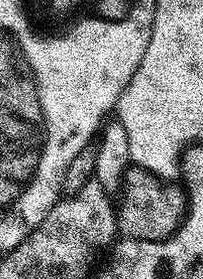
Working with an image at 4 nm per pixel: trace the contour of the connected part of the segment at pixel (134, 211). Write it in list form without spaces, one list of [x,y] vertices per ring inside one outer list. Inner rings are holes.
[[[129,166],[121,178],[119,196],[115,203],[117,230],[126,239],[159,241],[174,235],[187,210],[187,195],[180,186],[153,175],[142,167]]]

